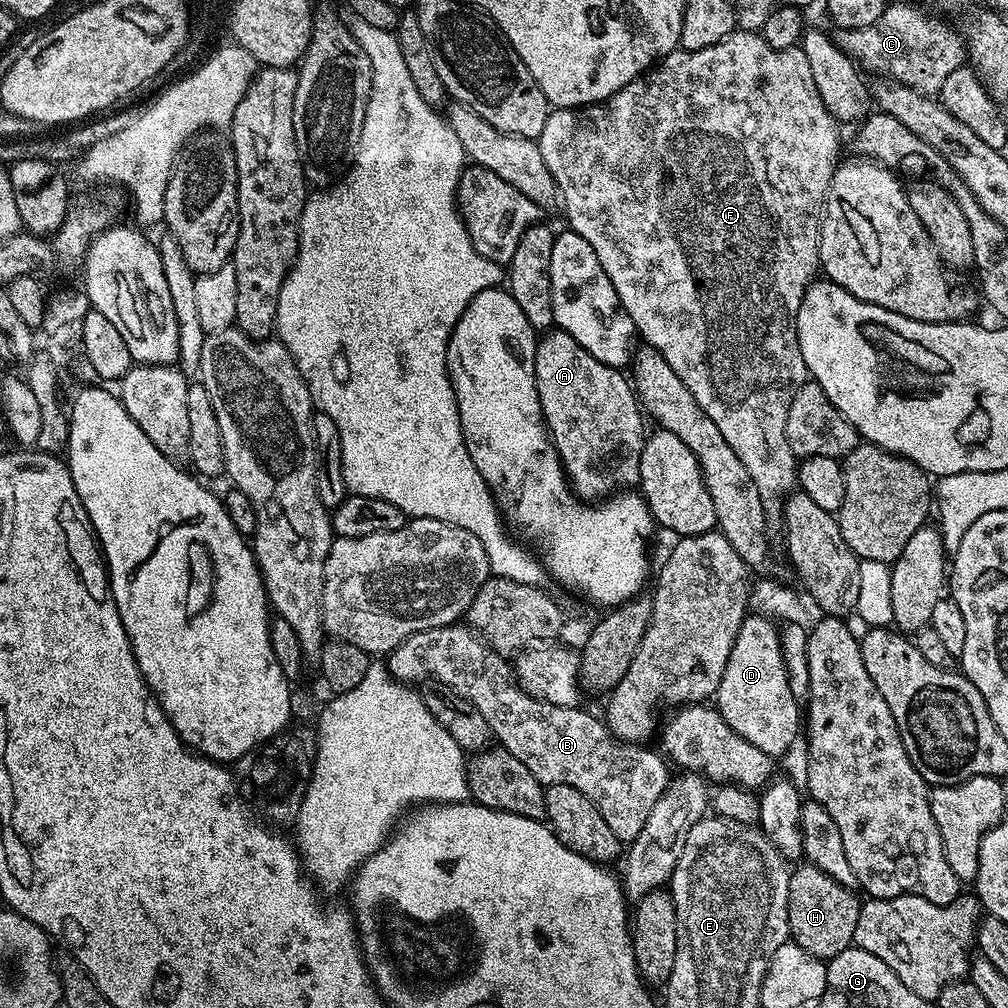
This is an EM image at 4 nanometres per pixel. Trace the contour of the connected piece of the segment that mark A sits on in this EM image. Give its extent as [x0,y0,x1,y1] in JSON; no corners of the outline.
[534,330,646,502]

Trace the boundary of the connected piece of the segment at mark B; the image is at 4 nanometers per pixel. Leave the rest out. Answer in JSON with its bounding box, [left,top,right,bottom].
[386,622,670,842]

